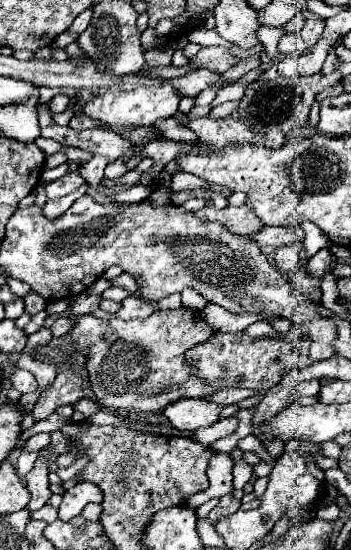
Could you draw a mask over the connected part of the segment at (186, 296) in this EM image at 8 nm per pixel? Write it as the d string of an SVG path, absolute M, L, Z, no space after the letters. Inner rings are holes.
M185 288L181 292L182 305L194 312L201 312L206 306L207 301L192 288Z

